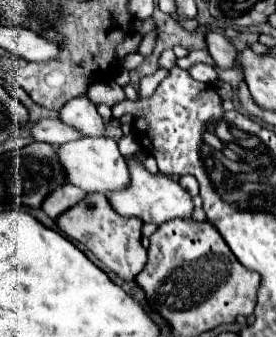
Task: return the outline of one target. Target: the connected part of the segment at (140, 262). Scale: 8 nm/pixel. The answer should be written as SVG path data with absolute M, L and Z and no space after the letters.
M101 193L85 195L83 201L63 211L55 221L57 227L67 233L67 237L83 243L107 269L111 269L123 281L133 281L147 265L147 249L141 245L143 221L139 217L121 217Z

